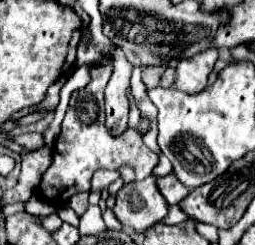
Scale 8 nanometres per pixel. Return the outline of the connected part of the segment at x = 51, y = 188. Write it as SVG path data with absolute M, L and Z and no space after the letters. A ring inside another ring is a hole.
M112 63L104 65L94 65L92 67L92 81L72 93L64 123L62 123L62 133L58 135L52 155L54 161L50 169L42 175L42 181L38 185L38 195L54 205L64 205L68 203L68 197L72 191L88 191L90 189L90 179L96 169L118 169L120 165L130 165L136 171L136 179L146 179L152 175L154 167L158 165L158 155L152 153L142 137L128 129L120 137L112 137L108 129L104 129L104 85L108 83L112 75Z

